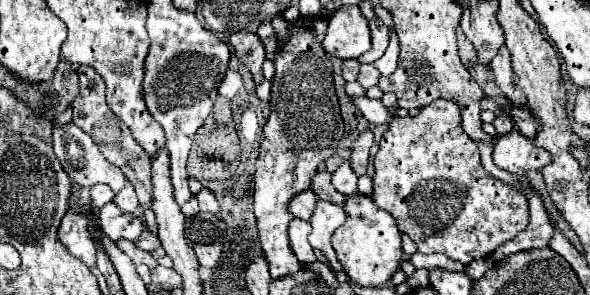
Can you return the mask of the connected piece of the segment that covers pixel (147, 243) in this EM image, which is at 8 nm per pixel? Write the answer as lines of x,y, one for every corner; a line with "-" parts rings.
144,229
144,231
142,231
142,235
140,235
140,237
138,237
134,243
136,243
136,247
140,247
142,251
148,251
148,253
160,247
158,237
154,237
154,235
152,235
148,229

